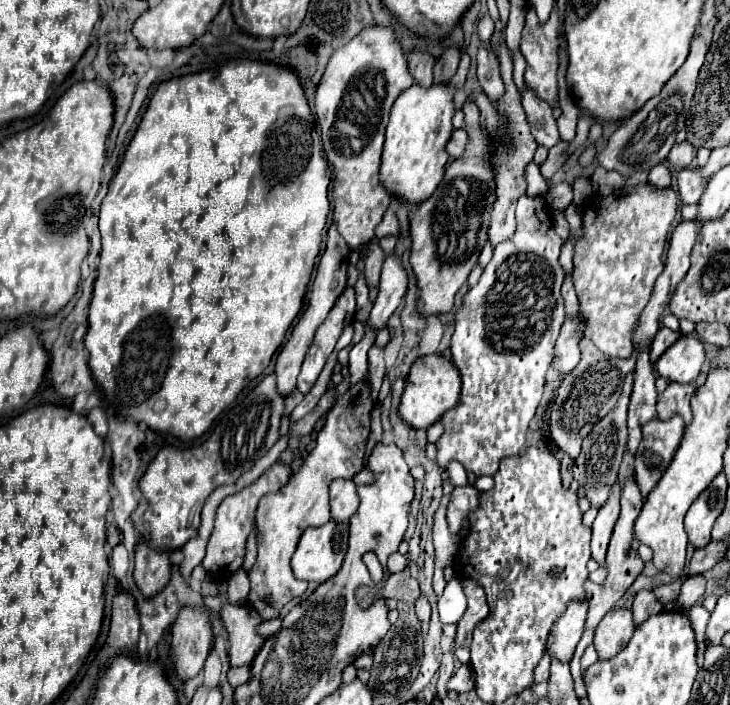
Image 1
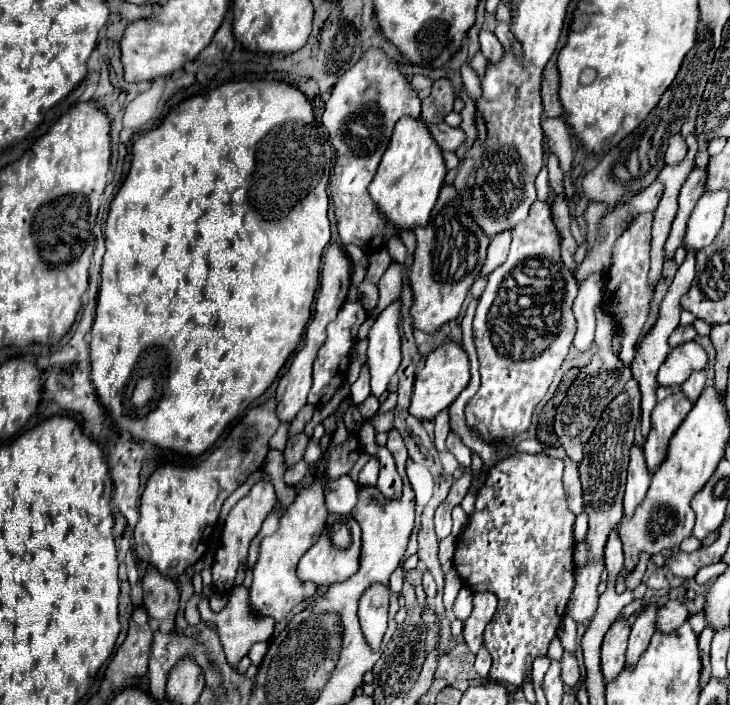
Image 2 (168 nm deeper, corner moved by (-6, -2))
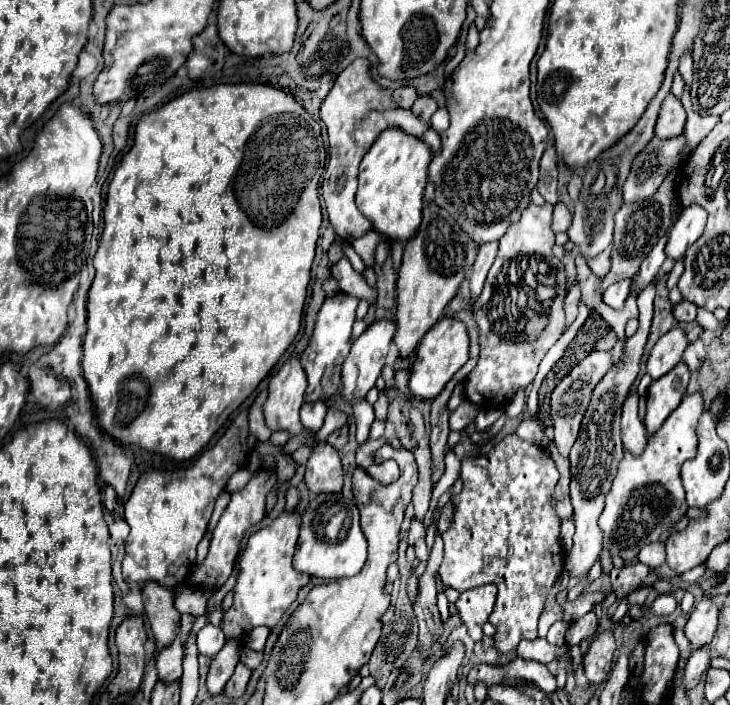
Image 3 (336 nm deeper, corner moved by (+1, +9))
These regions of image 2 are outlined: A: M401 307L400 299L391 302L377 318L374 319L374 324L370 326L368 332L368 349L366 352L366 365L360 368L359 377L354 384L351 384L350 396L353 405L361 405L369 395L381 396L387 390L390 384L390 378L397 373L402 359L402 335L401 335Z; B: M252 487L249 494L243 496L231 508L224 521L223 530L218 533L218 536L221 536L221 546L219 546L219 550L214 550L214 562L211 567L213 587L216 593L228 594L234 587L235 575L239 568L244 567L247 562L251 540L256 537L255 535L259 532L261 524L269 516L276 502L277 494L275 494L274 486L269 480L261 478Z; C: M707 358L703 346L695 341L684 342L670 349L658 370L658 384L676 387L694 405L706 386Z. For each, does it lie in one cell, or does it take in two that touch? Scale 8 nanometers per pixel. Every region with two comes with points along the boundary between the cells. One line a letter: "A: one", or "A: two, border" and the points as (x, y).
A: two, border (365, 365), (368, 367), (371, 394)
B: one
C: two, border (704, 370), (694, 371), (677, 388)

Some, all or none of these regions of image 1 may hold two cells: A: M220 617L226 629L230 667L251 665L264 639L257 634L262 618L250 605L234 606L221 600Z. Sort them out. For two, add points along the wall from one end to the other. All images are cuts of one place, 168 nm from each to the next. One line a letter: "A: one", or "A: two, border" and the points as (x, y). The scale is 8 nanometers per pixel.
A: one

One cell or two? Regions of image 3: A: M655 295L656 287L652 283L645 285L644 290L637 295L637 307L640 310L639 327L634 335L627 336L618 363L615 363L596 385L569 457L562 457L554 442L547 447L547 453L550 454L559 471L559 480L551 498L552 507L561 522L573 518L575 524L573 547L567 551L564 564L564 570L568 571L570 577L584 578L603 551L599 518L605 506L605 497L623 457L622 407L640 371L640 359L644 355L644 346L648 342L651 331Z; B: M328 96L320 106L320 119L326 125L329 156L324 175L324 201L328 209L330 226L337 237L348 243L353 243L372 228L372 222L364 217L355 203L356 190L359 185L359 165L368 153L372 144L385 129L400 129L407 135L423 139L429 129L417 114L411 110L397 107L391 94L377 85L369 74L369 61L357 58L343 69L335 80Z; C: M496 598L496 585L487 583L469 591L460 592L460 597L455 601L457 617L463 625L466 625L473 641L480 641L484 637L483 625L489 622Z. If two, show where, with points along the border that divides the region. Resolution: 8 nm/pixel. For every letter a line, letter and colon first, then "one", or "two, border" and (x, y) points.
A: two, border (568, 458), (570, 469), (568, 494), (573, 517)
B: one
C: one

